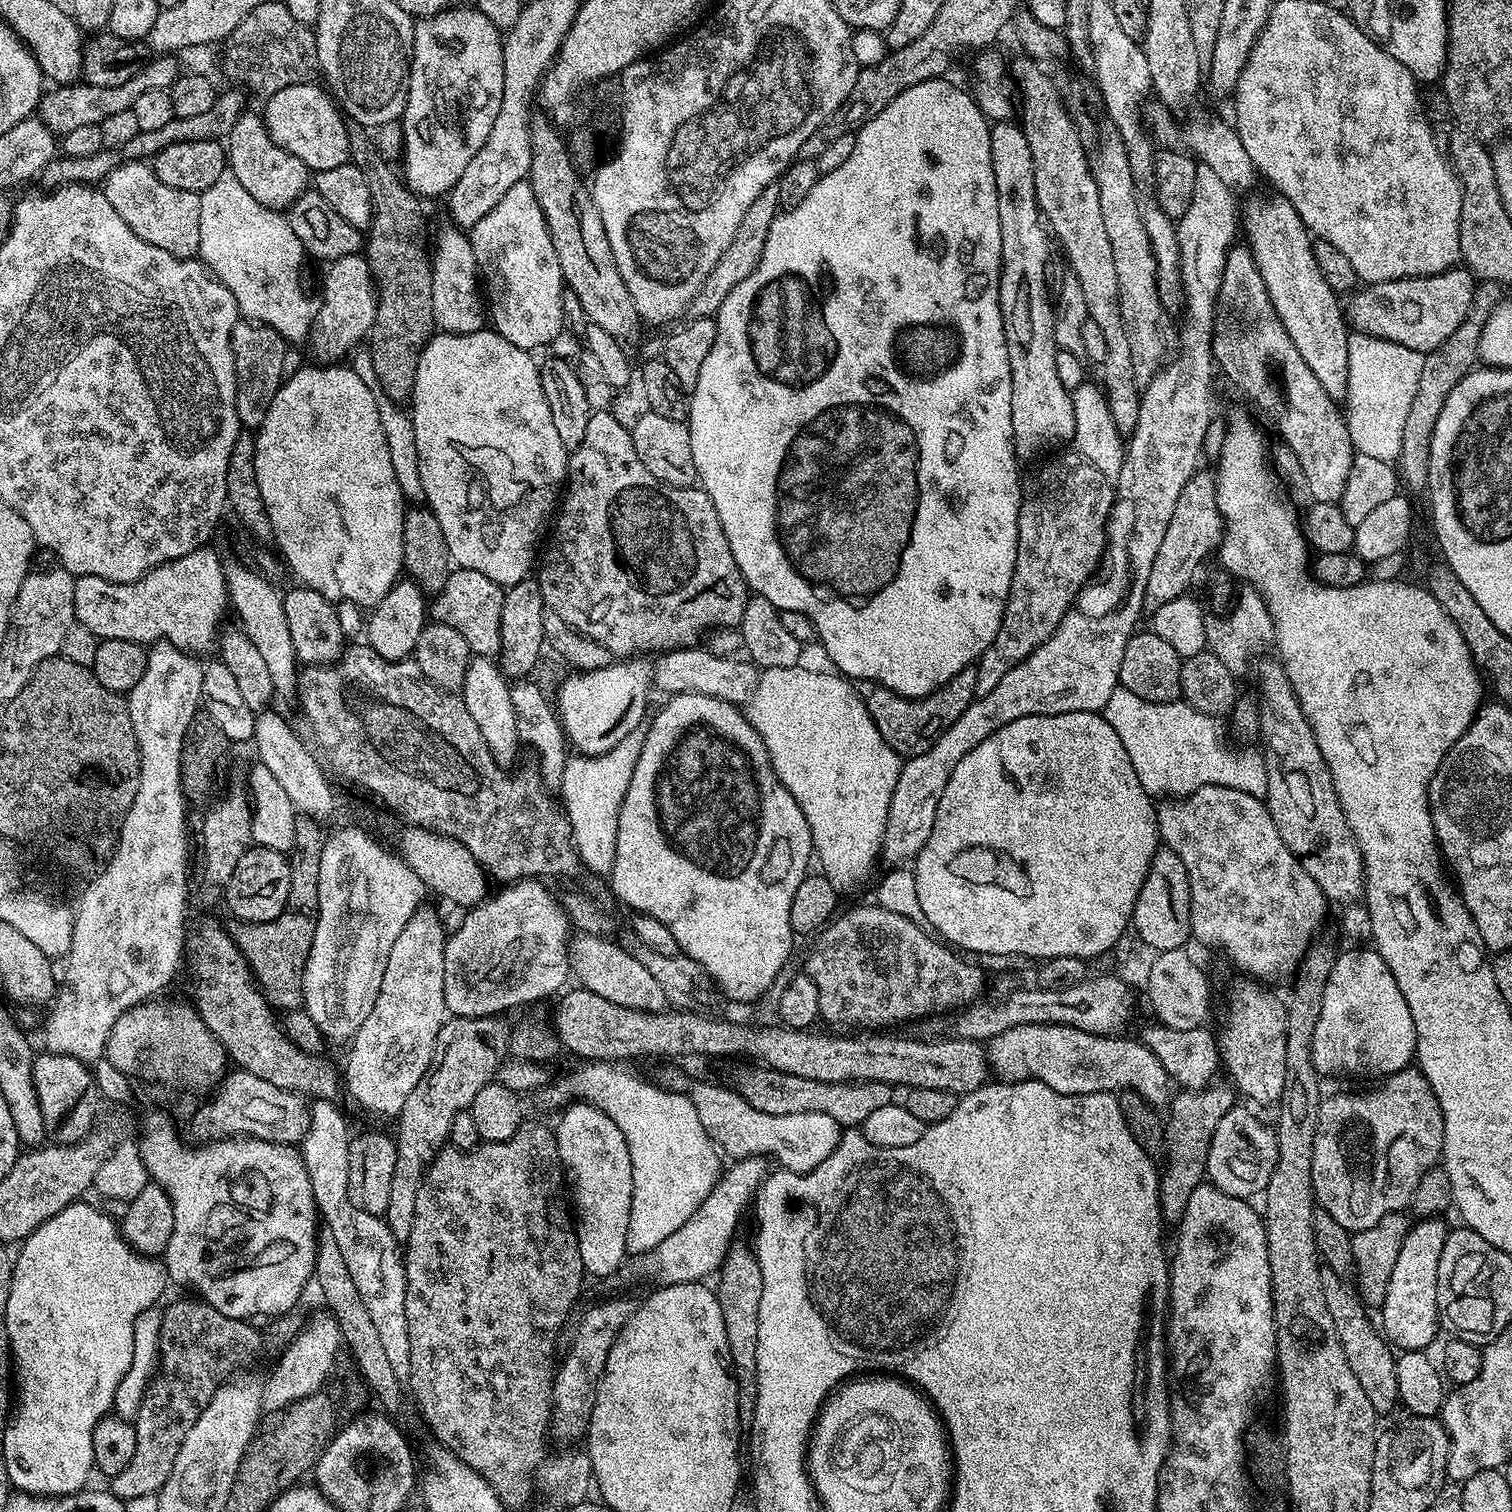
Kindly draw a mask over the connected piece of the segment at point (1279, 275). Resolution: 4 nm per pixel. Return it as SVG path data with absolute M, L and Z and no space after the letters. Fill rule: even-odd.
M1275 199L1252 200L1245 208L1243 205L1242 236L1262 274L1262 282L1266 282L1266 294L1270 294L1270 302L1286 334L1290 334L1290 342L1298 346L1302 362L1322 382L1322 390L1340 402L1348 394L1350 325L1346 312L1336 301L1338 293L1330 290L1318 262L1314 262L1314 240L1302 218L1298 218L1298 210L1288 200Z

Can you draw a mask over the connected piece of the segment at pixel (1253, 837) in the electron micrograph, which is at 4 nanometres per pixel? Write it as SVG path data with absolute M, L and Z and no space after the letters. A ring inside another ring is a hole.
M1202 786L1194 790L1191 796L1161 799L1156 810L1156 821L1160 827L1163 847L1174 850L1174 854L1178 854L1178 858L1182 858L1182 863L1186 866L1186 874L1190 874L1191 939L1197 940L1200 944L1209 944L1212 948L1221 948L1238 967L1246 971L1243 973L1257 981L1269 982L1268 980L1284 980L1288 975L1291 977L1299 969L1300 961L1303 960L1312 941L1317 939L1321 931L1319 928L1324 924L1324 915L1327 914L1330 904L1324 891L1318 886L1318 882L1314 882L1314 878L1306 874L1306 870L1300 865L1300 859L1290 850L1290 846L1286 846L1286 842L1282 842L1282 834L1278 834L1278 826L1274 826L1274 818L1270 814L1267 803L1261 797L1251 796L1242 790L1234 790L1226 786Z

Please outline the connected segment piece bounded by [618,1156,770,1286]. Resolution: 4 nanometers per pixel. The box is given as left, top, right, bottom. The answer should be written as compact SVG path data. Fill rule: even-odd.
M750 1156L744 1160L729 1163L723 1169L720 1180L714 1189L686 1223L674 1234L670 1234L640 1255L633 1255L621 1267L618 1280L628 1284L631 1280L657 1280L657 1285L695 1284L707 1281L708 1275L715 1273L724 1263L728 1249L737 1239L736 1227L740 1224L740 1215L749 1211L754 1200L754 1193L770 1175L769 1161L762 1156ZM736 1236L736 1237L735 1237Z

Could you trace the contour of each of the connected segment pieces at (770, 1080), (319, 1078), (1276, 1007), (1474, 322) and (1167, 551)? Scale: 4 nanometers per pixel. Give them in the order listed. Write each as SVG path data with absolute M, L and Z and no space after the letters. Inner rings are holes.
M758 1066L748 1071L736 1084L737 1091L746 1099L752 1108L764 1114L784 1116L784 1114L801 1114L813 1111L819 1114L830 1114L835 1122L845 1129L852 1130L864 1123L874 1110L893 1103L893 1089L882 1082L862 1082L857 1084L831 1084L814 1082L810 1078L798 1078L798 1074L786 1074L774 1071L767 1066Z
M204 920L200 928L191 929L186 940L186 960L192 963L192 978L196 982L196 1002L194 1009L200 1015L206 1029L221 1043L227 1059L241 1072L258 1074L265 1082L278 1086L287 1092L303 1094L308 1098L335 1101L336 1095L342 1092L342 1076L328 1060L323 1060L323 1055L303 1052L298 1045L288 1039L284 1032L277 1013L270 1007L264 995L260 993L252 978L252 969L248 967L246 958L240 952L240 947L235 944L229 929L219 928L212 920Z
M1242 978L1228 992L1224 1025L1218 1031L1218 1047L1223 1071L1232 1075L1231 1083L1241 1097L1256 1104L1279 1105L1286 1086L1286 1018L1283 999L1267 992L1263 983Z
M1481 280L1477 283L1474 299L1466 310L1466 316L1457 330L1446 338L1442 345L1423 355L1421 377L1414 392L1413 404L1402 432L1402 450L1398 461L1398 474L1401 483L1410 490L1427 489L1429 478L1430 438L1433 437L1434 424L1445 406L1450 391L1457 385L1468 371L1475 367L1478 360L1477 348L1481 341L1481 332L1486 320L1504 296L1503 287L1493 280Z
M1198 470L1182 486L1182 494L1178 494L1178 503L1174 506L1174 515L1170 517L1170 526L1163 535L1162 546L1154 555L1150 569L1149 582L1146 584L1144 599L1149 609L1155 610L1162 602L1170 602L1170 598L1178 598L1189 591L1192 579L1196 576L1196 567L1215 553L1224 539L1224 519L1218 510L1216 501L1216 478L1211 471Z

